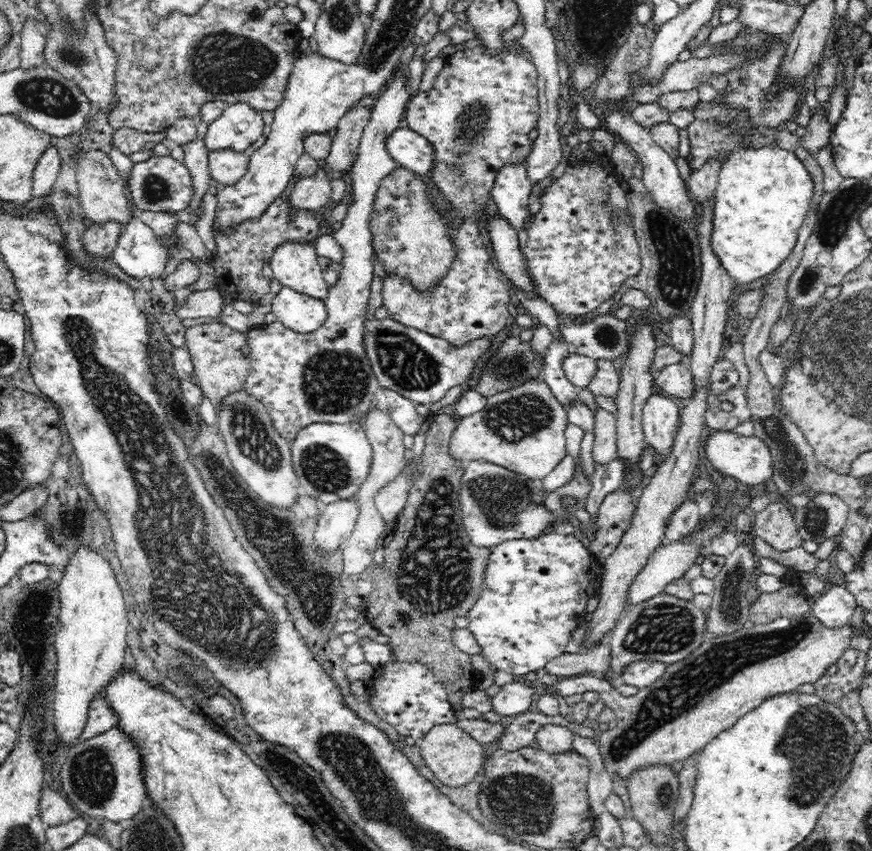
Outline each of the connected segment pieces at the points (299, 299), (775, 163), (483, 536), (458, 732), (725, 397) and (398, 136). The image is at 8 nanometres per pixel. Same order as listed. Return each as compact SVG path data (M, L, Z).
M282 287L273 298L271 313L286 328L297 333L311 333L324 324L325 301Z
M738 144L736 148L728 155L728 160L721 164L721 170L719 173L719 182L717 184L714 194L714 220L713 220L713 232L711 242L713 245L714 253L718 255L720 263L728 271L728 275L734 279L734 284L742 286L742 284L748 284L753 280L766 276L771 272L774 272L775 268L780 266L781 262L784 262L794 246L797 244L799 238L800 227L802 226L804 217L808 212L809 205L813 197L813 181L808 173L805 165L800 161L800 158L794 152L782 147L771 146L770 144L762 144L761 147L755 147L753 144Z
M469 461L465 463L465 469L461 478L459 501L465 532L476 547L492 548L507 540L519 538L533 539L543 535L544 530L556 520L556 514L550 511L544 500L547 492L542 490L540 479L532 480L520 473L515 473L503 466L498 466L486 461Z
M456 723L432 727L424 738L417 743L421 749L426 766L440 779L442 784L449 787L459 787L468 784L483 768L484 748L472 735L469 735Z
M740 385L710 398L704 413L706 426L722 432L731 431L738 424L750 420L750 416L745 389Z
M398 128L388 139L387 149L392 159L417 174L432 176L435 172L436 153L432 144L410 128Z

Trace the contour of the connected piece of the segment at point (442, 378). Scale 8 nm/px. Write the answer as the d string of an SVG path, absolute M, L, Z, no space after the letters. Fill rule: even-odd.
M364 318L364 350L367 351L379 387L396 391L416 404L428 406L444 398L450 388L458 385L464 387L472 378L480 356L491 352L496 344L488 336L453 344L445 338L401 325L392 318Z

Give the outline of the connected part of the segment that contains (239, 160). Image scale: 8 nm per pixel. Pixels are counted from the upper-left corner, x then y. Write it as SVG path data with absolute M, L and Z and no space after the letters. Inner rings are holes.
M230 149L210 151L207 159L210 178L213 182L231 185L244 178L248 170L248 153Z

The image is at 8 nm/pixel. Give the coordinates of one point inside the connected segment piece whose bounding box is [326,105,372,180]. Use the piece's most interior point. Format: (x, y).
(343, 152)

